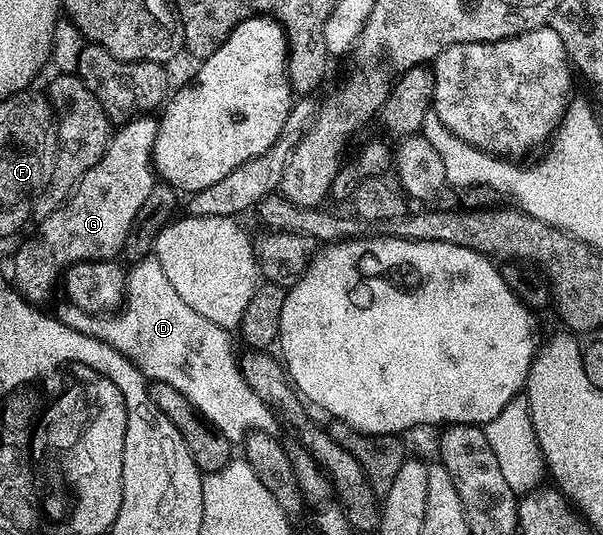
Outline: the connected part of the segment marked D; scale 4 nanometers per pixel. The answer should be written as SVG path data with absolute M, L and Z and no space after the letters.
M156 256L144 257L128 270L127 298L120 315L94 315L68 303L62 305L61 313L59 312L62 323L119 351L149 381L171 383L175 391L183 391L183 395L187 395L187 399L196 407L197 412L229 442L244 442L250 431L265 431L270 428L269 424L272 423L274 414L270 406L266 405L263 399L259 399L255 391L251 391L247 379L243 379L238 354L236 352L233 354L233 341L229 338L232 337L230 330L211 323L211 319L203 319L199 311L194 311L176 293L175 287L171 287L171 282L167 280L167 274Z

